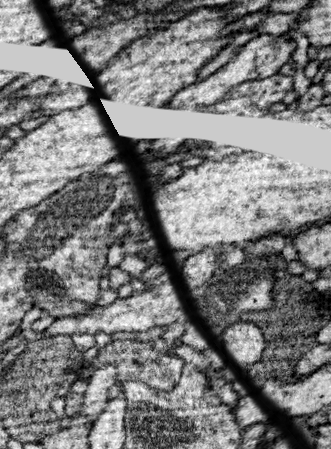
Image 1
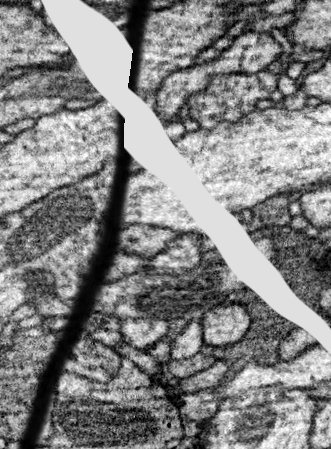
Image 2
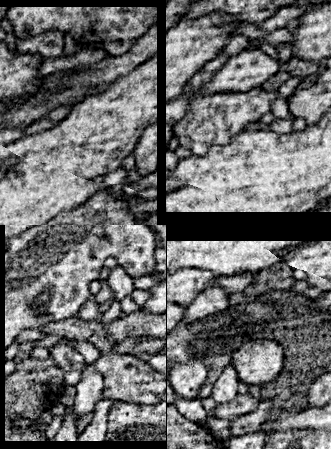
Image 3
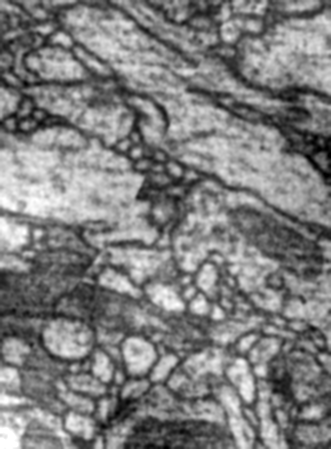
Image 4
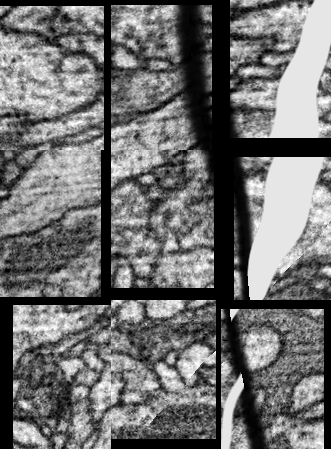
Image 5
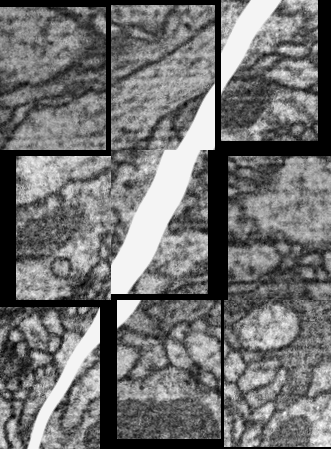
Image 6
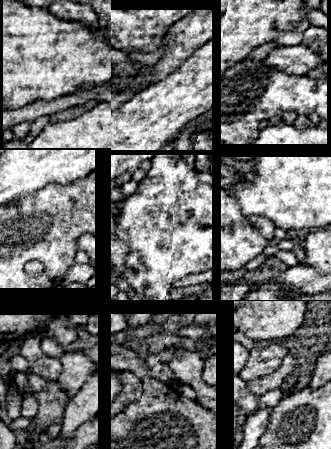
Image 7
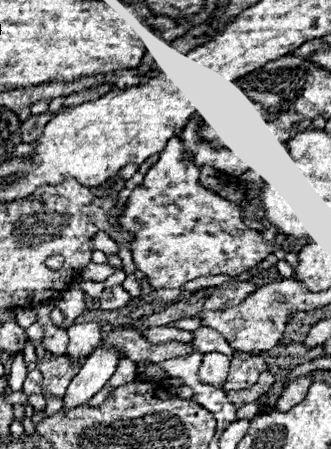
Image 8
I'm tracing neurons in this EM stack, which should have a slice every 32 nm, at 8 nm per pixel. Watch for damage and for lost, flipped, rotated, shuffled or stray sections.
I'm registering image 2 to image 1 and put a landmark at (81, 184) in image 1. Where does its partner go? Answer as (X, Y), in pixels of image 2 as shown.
(62, 193)

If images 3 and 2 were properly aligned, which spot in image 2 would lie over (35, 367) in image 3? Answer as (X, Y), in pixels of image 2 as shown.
(34, 345)

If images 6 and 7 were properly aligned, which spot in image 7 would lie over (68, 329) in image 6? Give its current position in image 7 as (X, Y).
(69, 354)

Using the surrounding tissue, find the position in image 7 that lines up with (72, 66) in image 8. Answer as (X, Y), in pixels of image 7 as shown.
(53, 87)

